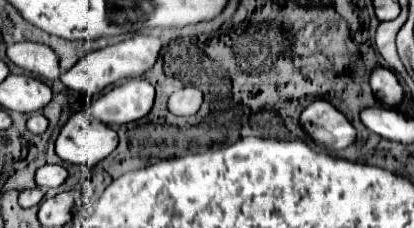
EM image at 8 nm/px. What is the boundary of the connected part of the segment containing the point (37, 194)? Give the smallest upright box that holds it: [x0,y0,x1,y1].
[19,188,43,208]

